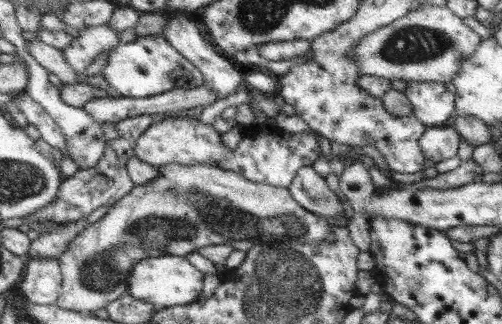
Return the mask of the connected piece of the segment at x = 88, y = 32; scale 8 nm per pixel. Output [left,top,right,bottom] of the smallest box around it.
[64,24,122,71]

